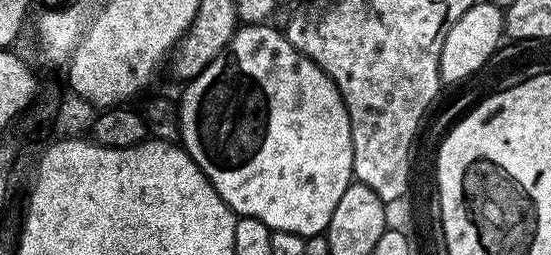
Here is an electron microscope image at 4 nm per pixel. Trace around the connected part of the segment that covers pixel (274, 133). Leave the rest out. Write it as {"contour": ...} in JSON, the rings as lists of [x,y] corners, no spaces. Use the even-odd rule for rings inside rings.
{"contour":[[[241,25],[235,37],[228,42],[228,46],[213,60],[210,65],[191,79],[184,90],[184,95],[178,98],[180,107],[180,142],[198,164],[198,168],[210,180],[210,184],[222,196],[222,200],[241,218],[257,218],[262,220],[272,230],[294,232],[303,238],[313,238],[316,234],[324,234],[330,224],[330,216],[334,216],[334,208],[338,208],[338,200],[342,200],[342,192],[352,185],[352,137],[350,136],[350,116],[346,112],[346,104],[330,76],[318,68],[305,54],[300,54],[290,44],[290,40],[283,33],[275,30],[275,25],[262,26]]]}

